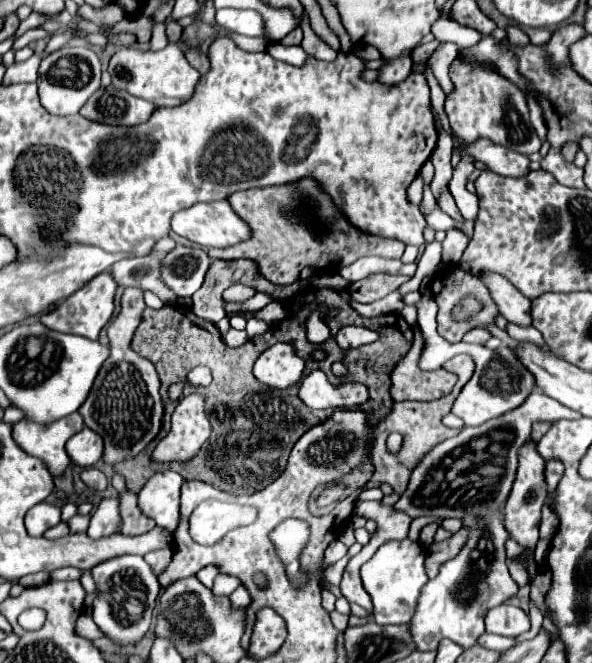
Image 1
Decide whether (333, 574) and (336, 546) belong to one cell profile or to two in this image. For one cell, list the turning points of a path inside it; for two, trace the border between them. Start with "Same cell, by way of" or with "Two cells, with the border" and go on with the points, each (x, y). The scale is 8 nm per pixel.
Two cells, with the border (323, 568), (330, 567), (335, 562), (339, 561), (340, 559), (348, 555)

